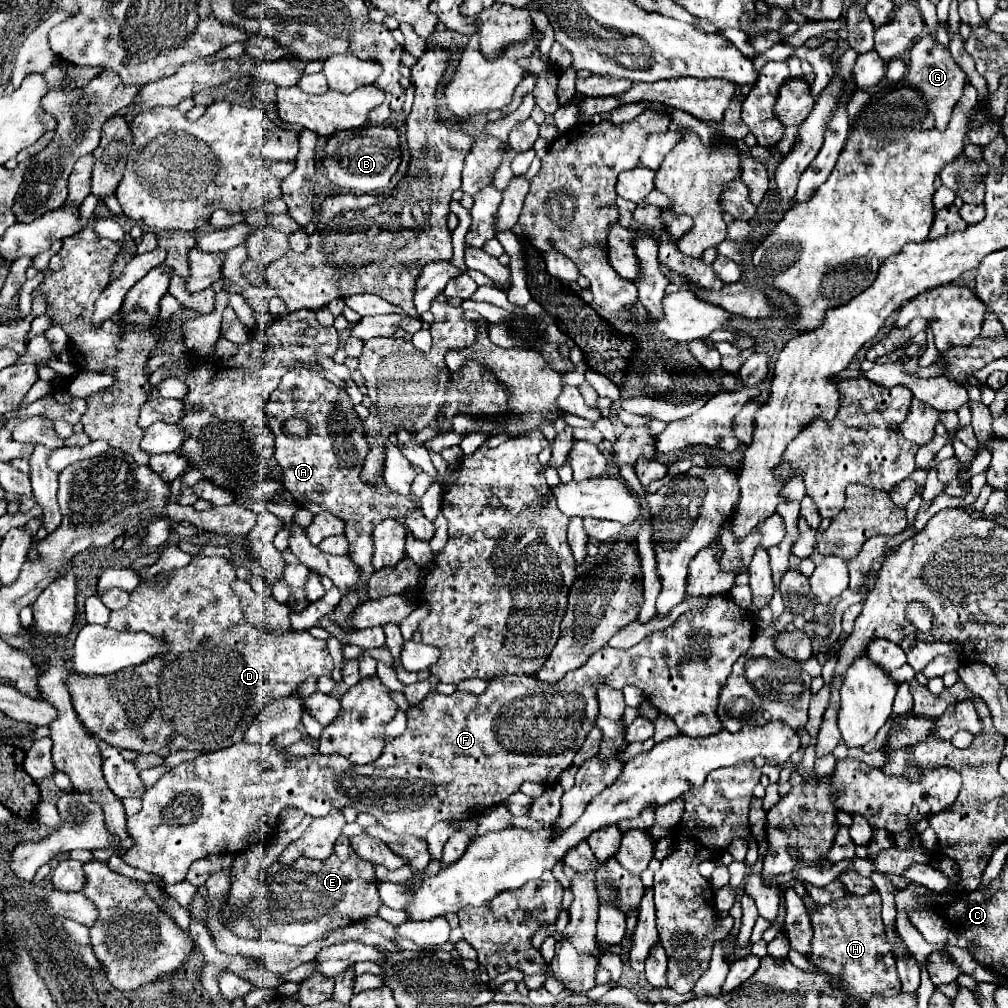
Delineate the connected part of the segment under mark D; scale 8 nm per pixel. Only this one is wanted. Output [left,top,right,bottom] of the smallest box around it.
[67,556,333,758]

